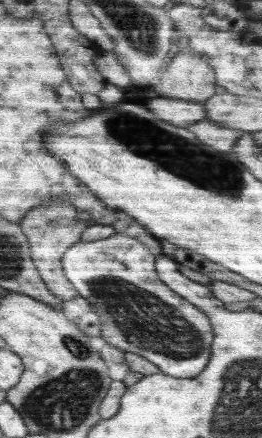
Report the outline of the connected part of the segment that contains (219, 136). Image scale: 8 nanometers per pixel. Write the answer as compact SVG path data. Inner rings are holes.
M210 119L190 123L186 129L198 136L198 139L202 143L224 153L232 152L232 147L236 145L236 141L242 135L240 130L230 129L230 127L220 127L214 121L210 121Z

